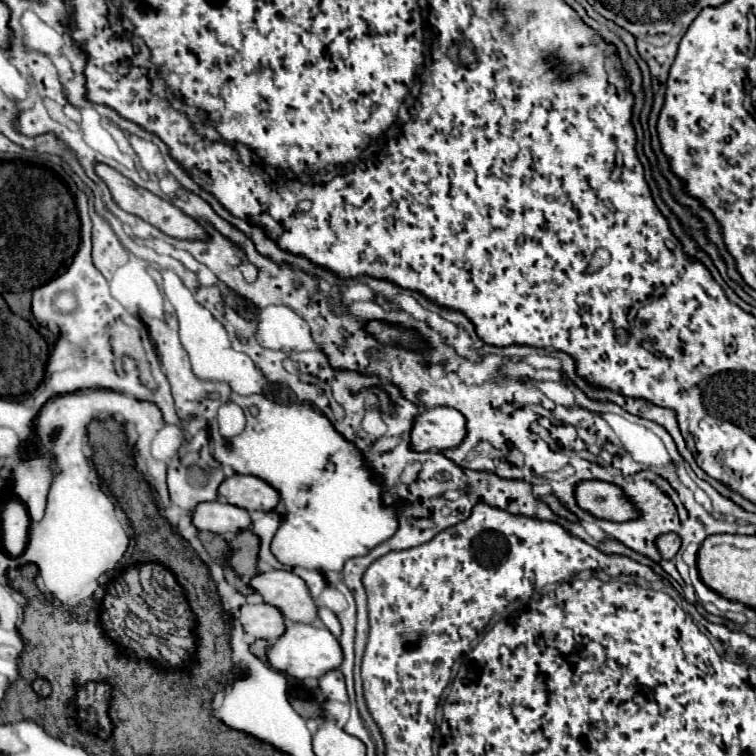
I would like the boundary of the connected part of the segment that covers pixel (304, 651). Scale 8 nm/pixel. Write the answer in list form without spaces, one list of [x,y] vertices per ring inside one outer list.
[[[320,619],[314,623],[293,623],[287,621],[285,633],[267,647],[267,661],[273,669],[291,675],[295,679],[317,679],[323,673],[337,669],[341,665],[341,647],[339,641],[331,635]]]

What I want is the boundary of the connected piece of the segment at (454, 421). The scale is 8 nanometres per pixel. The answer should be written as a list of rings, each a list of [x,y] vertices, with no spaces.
[[[449,407],[421,411],[411,427],[409,447],[413,451],[451,449],[465,437],[465,417]]]

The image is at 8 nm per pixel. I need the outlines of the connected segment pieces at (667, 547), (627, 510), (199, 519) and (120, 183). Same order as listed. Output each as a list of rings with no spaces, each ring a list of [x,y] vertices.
[[[665,533],[665,535],[659,535],[655,539],[655,545],[657,545],[663,559],[673,559],[675,553],[679,551],[679,547],[681,547],[681,541],[675,533]]]
[[[581,481],[575,487],[577,505],[597,519],[627,521],[639,517],[637,509],[627,501],[621,489],[605,481]]]
[[[205,501],[193,509],[191,523],[199,531],[213,531],[217,535],[235,535],[249,529],[251,519],[245,509],[237,509],[227,501]]]
[[[95,163],[95,173],[97,173],[99,179],[105,181],[105,185],[107,185],[109,191],[111,191],[113,201],[115,201],[123,211],[133,213],[133,215],[137,215],[137,217],[149,221],[151,225],[159,227],[165,235],[171,235],[171,237],[177,237],[177,239],[181,239],[181,237],[189,237],[189,239],[193,239],[193,237],[197,237],[197,233],[201,233],[203,227],[201,227],[199,223],[195,223],[191,217],[187,217],[181,209],[173,207],[169,201],[159,199],[157,195],[149,193],[147,189],[137,187],[133,181],[129,181],[127,177],[123,177],[123,175],[121,175],[119,171],[115,171],[113,167],[109,167],[109,165],[105,165],[105,163]]]

